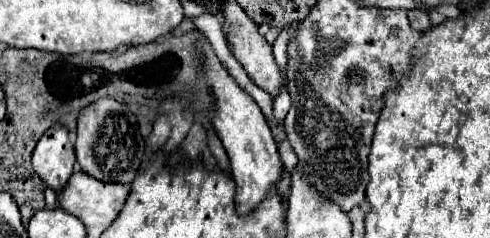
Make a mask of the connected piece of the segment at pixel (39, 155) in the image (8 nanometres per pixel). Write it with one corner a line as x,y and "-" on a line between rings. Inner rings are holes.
53,124
37,142
33,150
33,168
43,180
45,186
61,194
67,186
69,178
73,176
75,166
75,152
69,144
67,128

